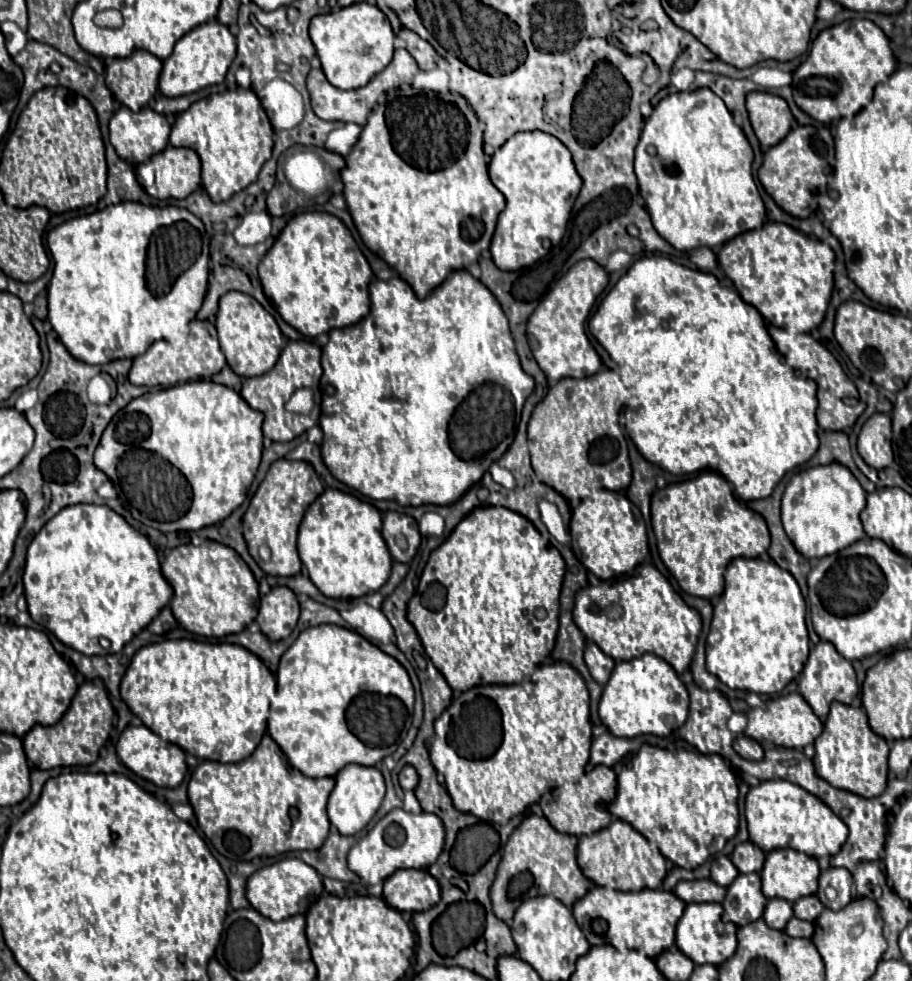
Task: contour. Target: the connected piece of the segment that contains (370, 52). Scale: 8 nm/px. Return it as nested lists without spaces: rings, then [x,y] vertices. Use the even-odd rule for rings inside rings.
[[[368,2],[350,4],[330,14],[318,14],[310,20],[310,38],[316,44],[322,70],[328,82],[342,90],[366,86],[380,70],[384,70],[394,52],[394,32],[384,12]]]

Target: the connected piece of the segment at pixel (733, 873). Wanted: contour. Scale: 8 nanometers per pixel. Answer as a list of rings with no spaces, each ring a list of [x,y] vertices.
[[[720,854],[720,856],[714,858],[712,876],[710,876],[714,882],[718,882],[720,886],[728,886],[736,876],[738,876],[738,870],[736,870],[736,866],[732,864],[732,860],[728,856]]]

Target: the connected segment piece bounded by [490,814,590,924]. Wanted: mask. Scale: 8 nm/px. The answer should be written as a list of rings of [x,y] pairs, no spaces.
[[[530,814],[526,816],[520,826],[512,832],[512,836],[508,838],[504,852],[502,852],[502,860],[496,872],[496,878],[492,882],[490,888],[490,898],[492,898],[492,906],[494,912],[500,920],[504,920],[506,924],[510,924],[510,896],[508,896],[508,882],[512,880],[514,874],[522,872],[522,870],[530,870],[536,878],[536,888],[546,894],[546,896],[554,896],[560,898],[568,908],[580,900],[588,888],[590,888],[590,880],[582,874],[578,862],[576,862],[576,844],[578,838],[572,834],[562,834],[558,830],[554,830],[550,826],[550,822],[544,816],[536,816]]]

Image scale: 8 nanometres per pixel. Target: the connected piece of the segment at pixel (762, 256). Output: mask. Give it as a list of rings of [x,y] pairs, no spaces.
[[[766,222],[760,230],[748,230],[726,242],[718,252],[718,264],[768,324],[788,332],[810,332],[824,320],[834,286],[834,252],[828,244],[782,222]]]

